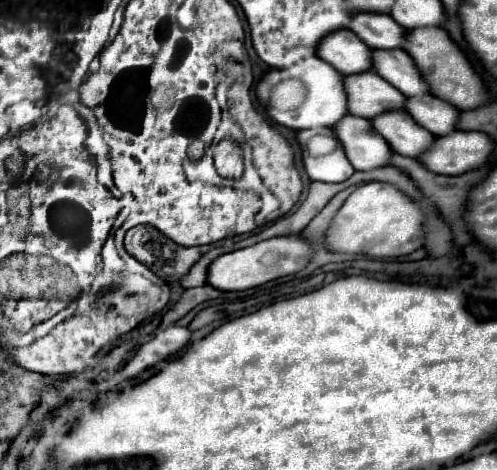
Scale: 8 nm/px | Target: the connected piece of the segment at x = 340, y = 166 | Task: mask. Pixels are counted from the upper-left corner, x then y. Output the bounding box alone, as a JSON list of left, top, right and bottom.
[302,147,354,183]

